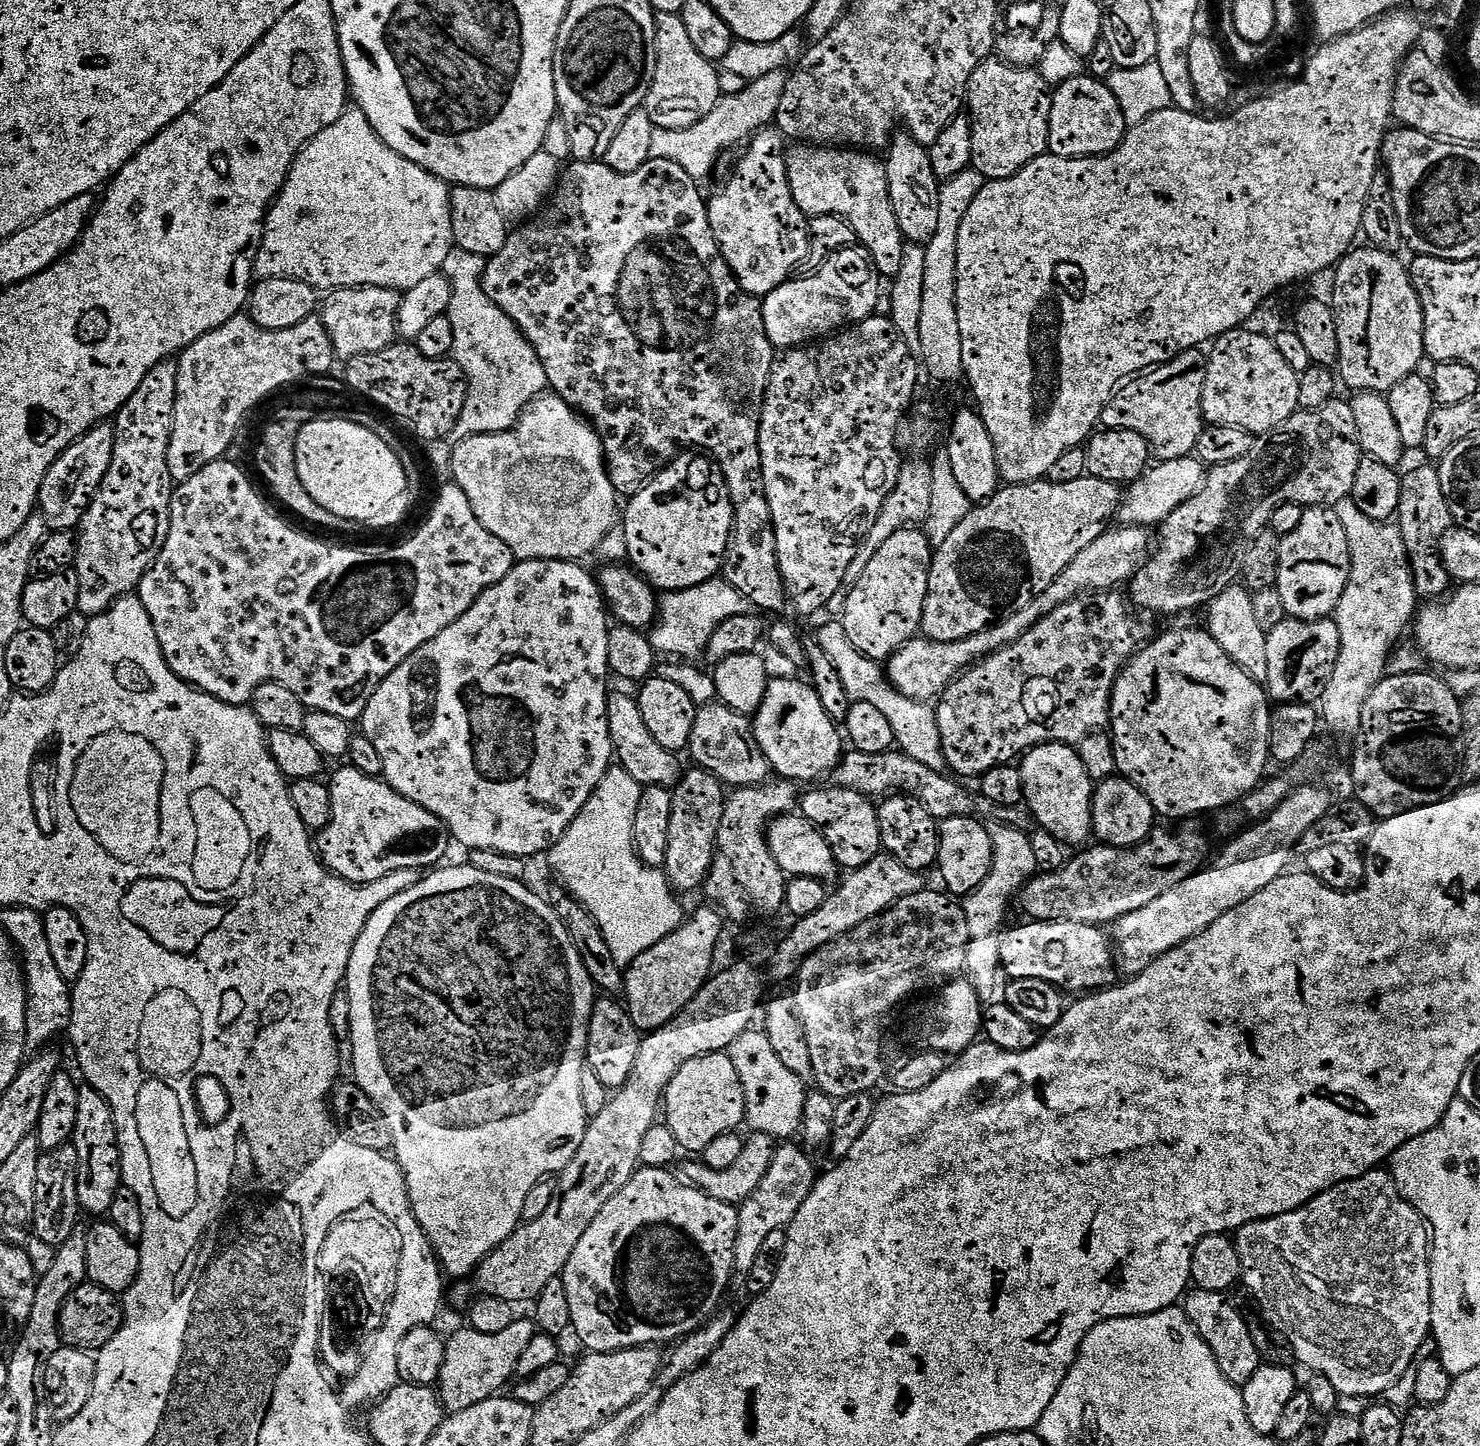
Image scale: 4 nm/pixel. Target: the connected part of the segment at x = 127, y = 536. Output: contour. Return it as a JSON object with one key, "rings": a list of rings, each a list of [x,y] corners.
{"rings":[[[172,358],[154,366],[154,370],[150,370],[150,374],[142,378],[142,386],[134,390],[134,394],[114,417],[116,441],[110,470],[106,470],[102,486],[78,525],[78,554],[74,571],[78,574],[78,612],[84,618],[100,616],[115,600],[135,593],[139,589],[140,579],[148,573],[166,542],[174,491],[174,481],[168,469],[168,447],[172,441],[179,369],[179,363]]]}

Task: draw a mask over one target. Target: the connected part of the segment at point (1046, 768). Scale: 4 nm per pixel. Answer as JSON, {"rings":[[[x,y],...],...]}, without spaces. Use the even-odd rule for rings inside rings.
{"rings":[[[1040,744],[1024,753],[1018,767],[1022,774],[1024,804],[1031,819],[1035,823],[1037,820],[1054,839],[1064,844],[1087,845],[1088,836],[1090,840],[1093,835],[1094,781],[1088,777],[1079,751],[1071,744]]]}

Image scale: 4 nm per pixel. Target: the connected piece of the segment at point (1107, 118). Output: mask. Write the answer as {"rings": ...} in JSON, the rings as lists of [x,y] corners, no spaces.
{"rings":[[[1081,74],[1070,78],[1070,82],[1055,85],[1052,94],[1052,109],[1048,123],[1048,152],[1067,160],[1081,156],[1105,156],[1124,140],[1130,125],[1118,106],[1118,98],[1103,79]]]}

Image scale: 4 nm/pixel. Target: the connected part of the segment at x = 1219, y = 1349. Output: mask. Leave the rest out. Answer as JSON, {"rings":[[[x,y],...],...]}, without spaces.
{"rings":[[[1196,1288],[1187,1293],[1182,1307],[1198,1334],[1206,1342],[1206,1346],[1210,1346],[1224,1377],[1234,1385],[1243,1386],[1250,1382],[1250,1378],[1254,1378],[1254,1374],[1262,1366],[1262,1359],[1260,1360],[1260,1348],[1256,1345],[1243,1314],[1227,1300],[1228,1298],[1223,1292]]]}

